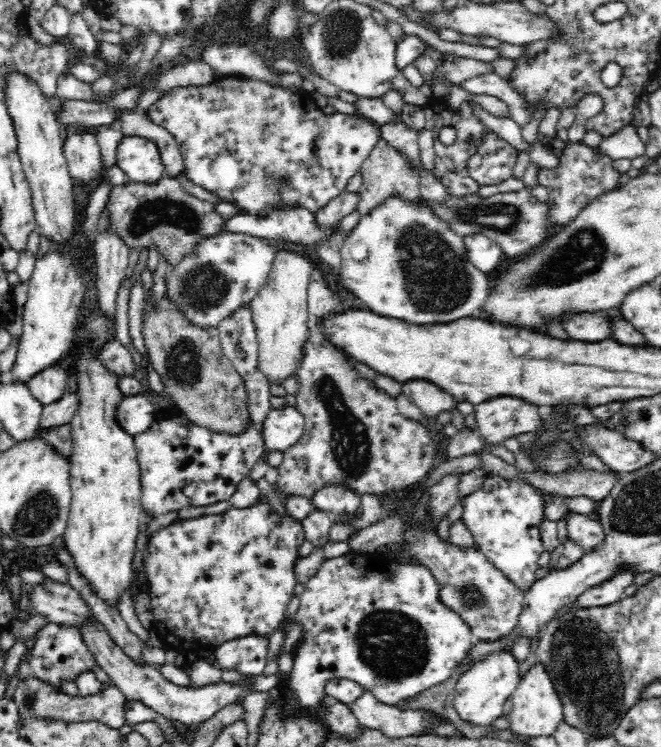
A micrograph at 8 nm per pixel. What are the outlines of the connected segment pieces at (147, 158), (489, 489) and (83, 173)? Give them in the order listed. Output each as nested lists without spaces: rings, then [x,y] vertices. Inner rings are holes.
[[[125,136],[120,141],[117,150],[117,165],[127,175],[129,182],[144,183],[146,185],[156,184],[168,176],[157,144],[143,136]]]
[[[488,475],[474,492],[466,494],[460,501],[462,522],[472,533],[476,548],[523,592],[536,582],[534,572],[539,567],[538,558],[545,551],[541,526],[546,519],[546,495],[544,490],[530,486],[527,480]]]
[[[68,134],[64,140],[64,154],[72,178],[78,184],[92,184],[106,174],[102,151],[92,134]]]

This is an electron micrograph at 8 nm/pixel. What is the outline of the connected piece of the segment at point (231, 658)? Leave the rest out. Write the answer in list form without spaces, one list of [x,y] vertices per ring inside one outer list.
[[[246,634],[215,647],[211,660],[222,670],[261,674],[268,658],[268,634]]]

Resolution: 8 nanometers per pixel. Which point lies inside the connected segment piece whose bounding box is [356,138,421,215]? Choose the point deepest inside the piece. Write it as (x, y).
(385, 172)

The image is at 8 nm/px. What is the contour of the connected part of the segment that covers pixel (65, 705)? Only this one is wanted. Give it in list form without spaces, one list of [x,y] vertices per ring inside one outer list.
[[[28,676],[18,680],[18,686],[14,692],[13,699],[19,706],[21,716],[34,718],[34,716],[51,716],[58,720],[72,722],[72,720],[101,720],[104,724],[110,725],[110,728],[122,728],[127,724],[126,695],[118,688],[110,684],[102,683],[102,688],[98,694],[88,696],[70,696],[59,686],[44,682],[35,676]]]

